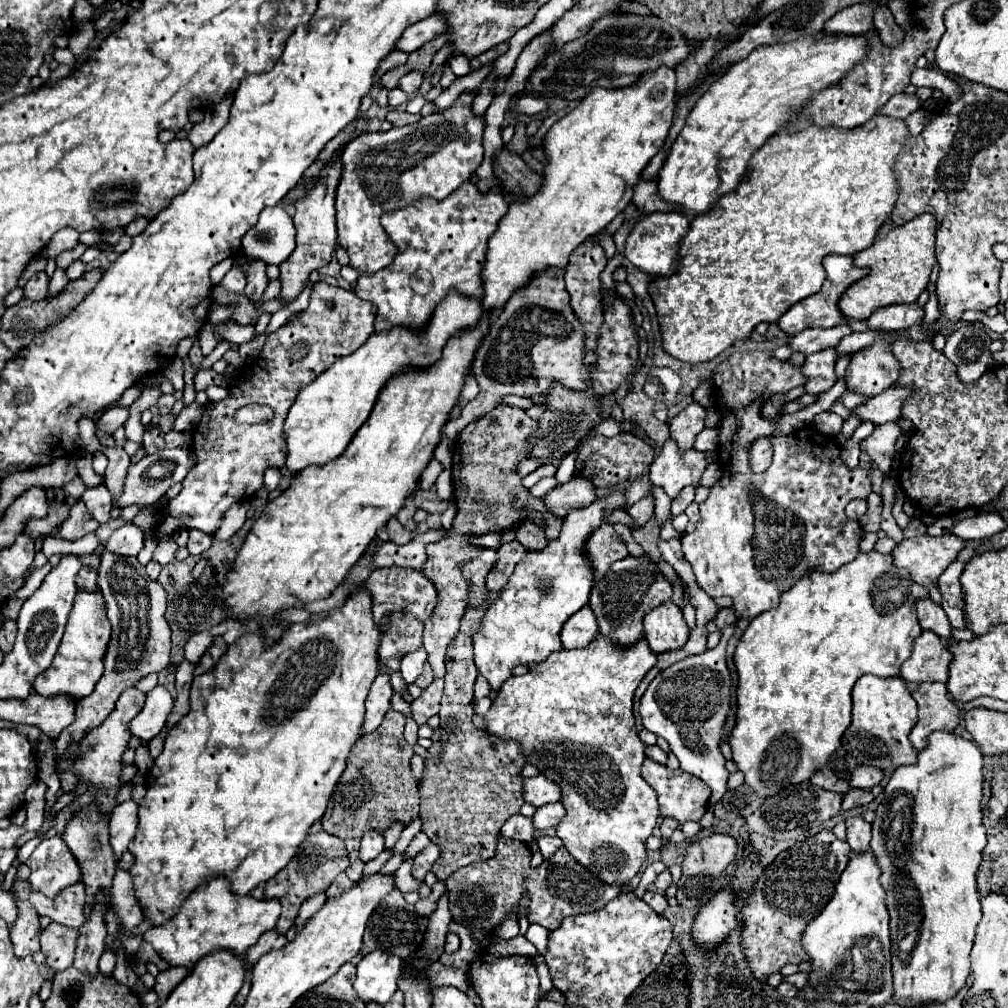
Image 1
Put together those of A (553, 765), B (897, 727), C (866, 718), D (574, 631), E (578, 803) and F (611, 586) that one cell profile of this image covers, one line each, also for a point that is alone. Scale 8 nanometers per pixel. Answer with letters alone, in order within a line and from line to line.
A E
B C
D
F

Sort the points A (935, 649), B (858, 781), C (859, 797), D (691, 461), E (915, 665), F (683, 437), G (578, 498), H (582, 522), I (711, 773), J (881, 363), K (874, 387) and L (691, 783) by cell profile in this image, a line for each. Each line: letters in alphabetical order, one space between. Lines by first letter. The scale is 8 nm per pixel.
A E
B
C
D
F
G
H
I
J K
L

